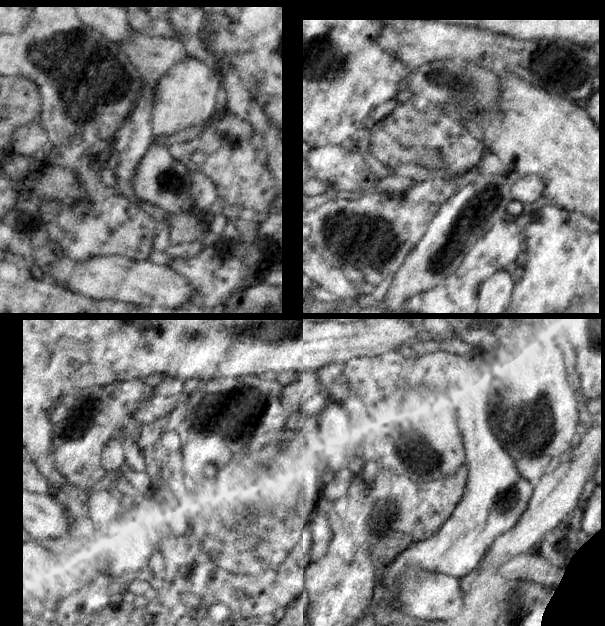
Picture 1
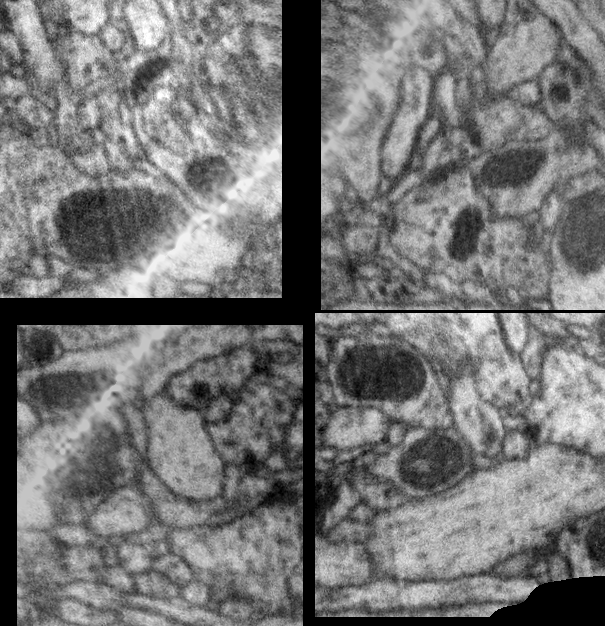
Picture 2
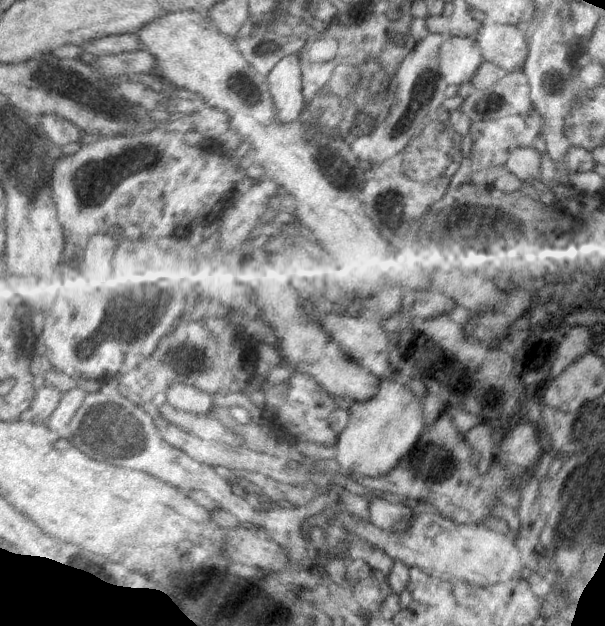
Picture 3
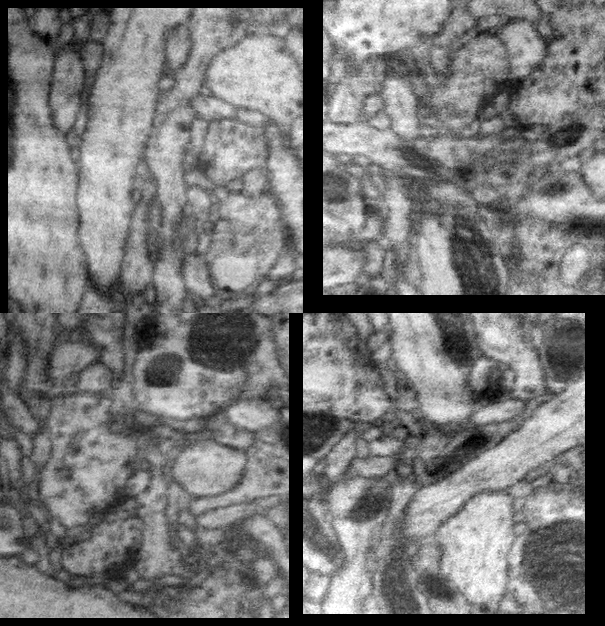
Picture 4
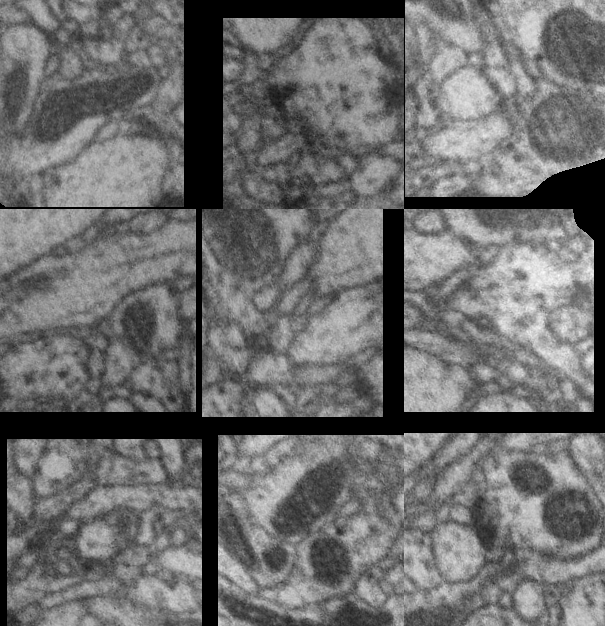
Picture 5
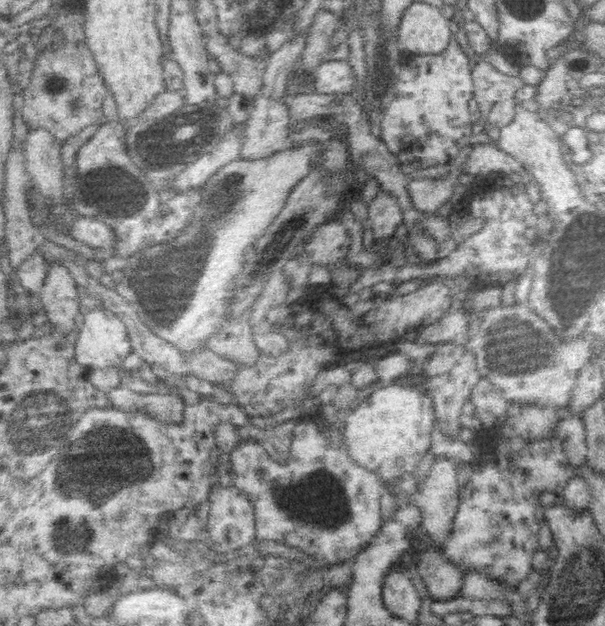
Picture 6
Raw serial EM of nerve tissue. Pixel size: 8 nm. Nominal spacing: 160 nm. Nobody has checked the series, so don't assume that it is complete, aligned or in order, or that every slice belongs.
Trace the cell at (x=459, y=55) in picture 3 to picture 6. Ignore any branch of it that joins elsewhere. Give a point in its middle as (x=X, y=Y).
(x=105, y=340)

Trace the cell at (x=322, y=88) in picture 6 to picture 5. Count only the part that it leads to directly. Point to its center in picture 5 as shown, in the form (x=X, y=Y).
(x=528, y=601)

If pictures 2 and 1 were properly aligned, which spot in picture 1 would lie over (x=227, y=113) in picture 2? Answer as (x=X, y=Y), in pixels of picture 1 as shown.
(x=251, y=465)

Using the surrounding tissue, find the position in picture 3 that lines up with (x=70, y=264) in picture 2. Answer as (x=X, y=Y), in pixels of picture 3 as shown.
(x=488, y=277)

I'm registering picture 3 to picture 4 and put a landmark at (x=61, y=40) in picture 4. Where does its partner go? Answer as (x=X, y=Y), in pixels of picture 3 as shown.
(x=334, y=588)

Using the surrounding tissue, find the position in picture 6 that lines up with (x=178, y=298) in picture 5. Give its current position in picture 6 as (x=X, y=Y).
(x=502, y=393)

